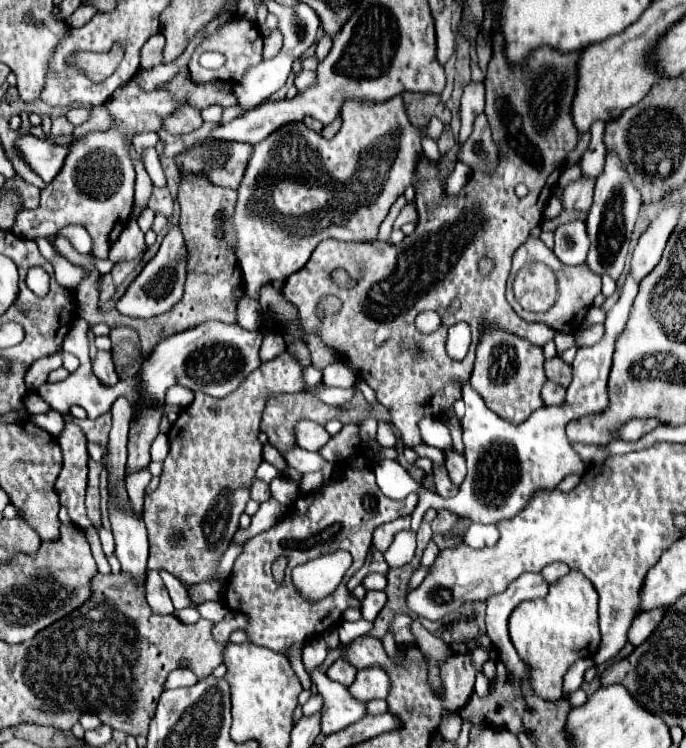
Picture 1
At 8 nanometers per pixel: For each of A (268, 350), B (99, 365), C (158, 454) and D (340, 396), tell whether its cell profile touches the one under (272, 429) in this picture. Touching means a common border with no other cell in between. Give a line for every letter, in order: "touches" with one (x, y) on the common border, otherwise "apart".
A: apart
B: apart
C: apart
D: touches (324, 401)

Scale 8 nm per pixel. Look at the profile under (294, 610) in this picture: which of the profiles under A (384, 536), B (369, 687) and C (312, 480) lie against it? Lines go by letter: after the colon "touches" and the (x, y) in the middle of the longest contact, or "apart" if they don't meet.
A: touches (384, 523)
B: apart
C: touches (312, 491)

